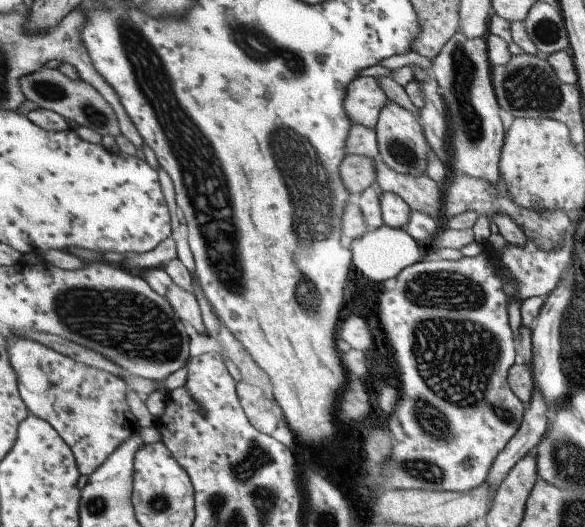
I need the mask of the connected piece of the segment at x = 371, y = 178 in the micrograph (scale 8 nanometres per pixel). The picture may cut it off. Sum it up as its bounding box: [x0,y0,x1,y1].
[341,155,378,197]

